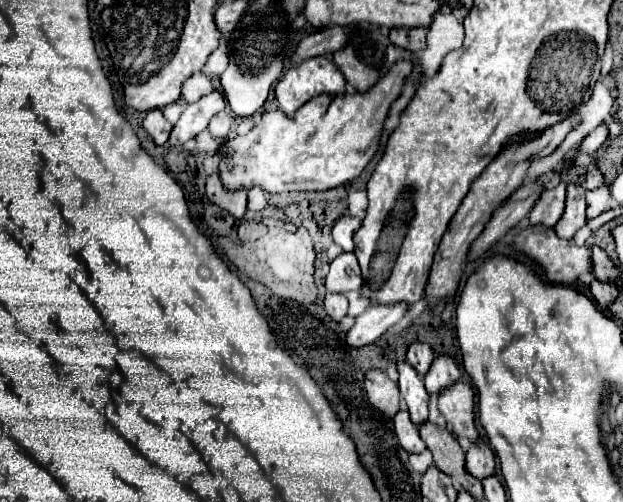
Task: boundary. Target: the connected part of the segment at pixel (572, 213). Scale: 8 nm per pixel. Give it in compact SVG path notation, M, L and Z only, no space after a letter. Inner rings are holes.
M569 184L567 186L567 202L565 212L561 216L561 222L557 222L555 232L561 238L573 238L579 228L585 226L587 216L587 202L585 202L585 188L581 184Z

